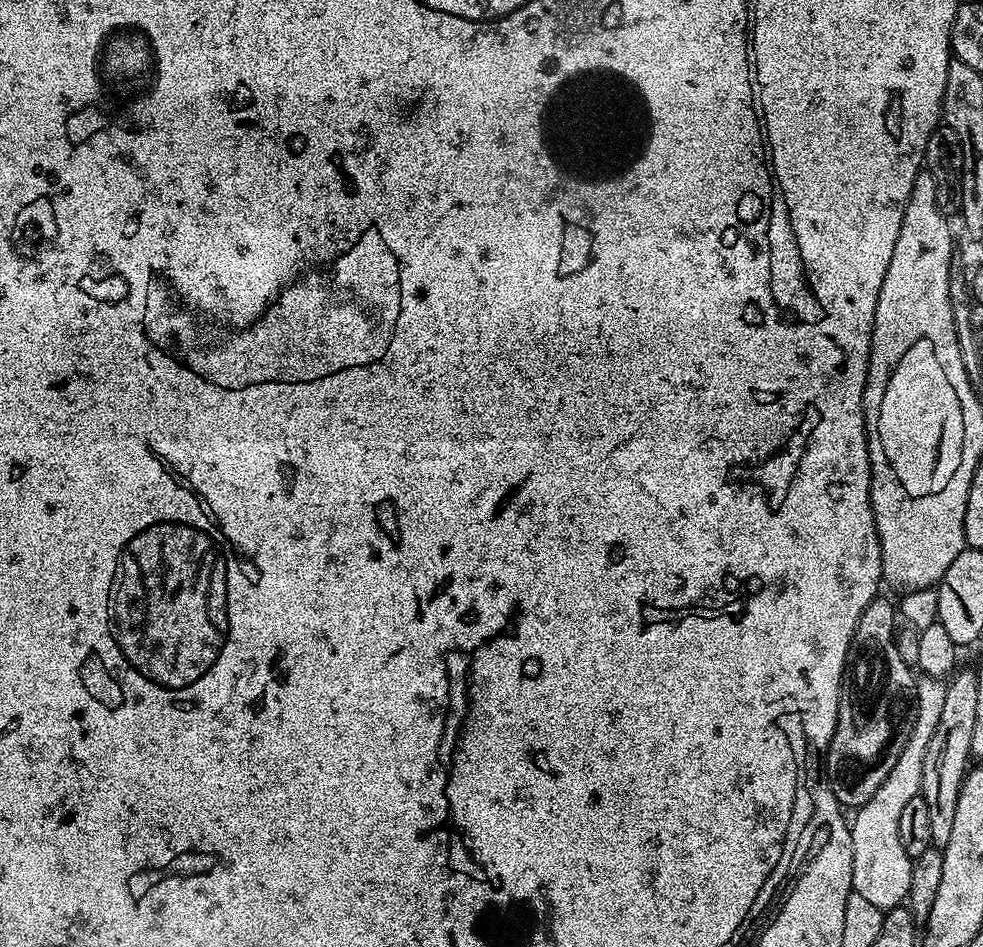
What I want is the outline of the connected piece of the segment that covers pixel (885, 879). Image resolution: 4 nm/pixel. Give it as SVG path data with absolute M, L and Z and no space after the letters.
M924 676L917 679L918 718L914 718L914 730L894 762L894 770L886 774L882 786L861 808L855 809L851 817L852 849L854 850L854 870L852 871L852 891L862 894L873 906L885 910L899 908L908 899L910 874L913 857L902 850L902 838L898 834L898 822L902 822L902 809L910 798L920 795L922 786L922 762L926 762L926 746L938 730L938 718L942 715L942 698L945 685L937 677Z

